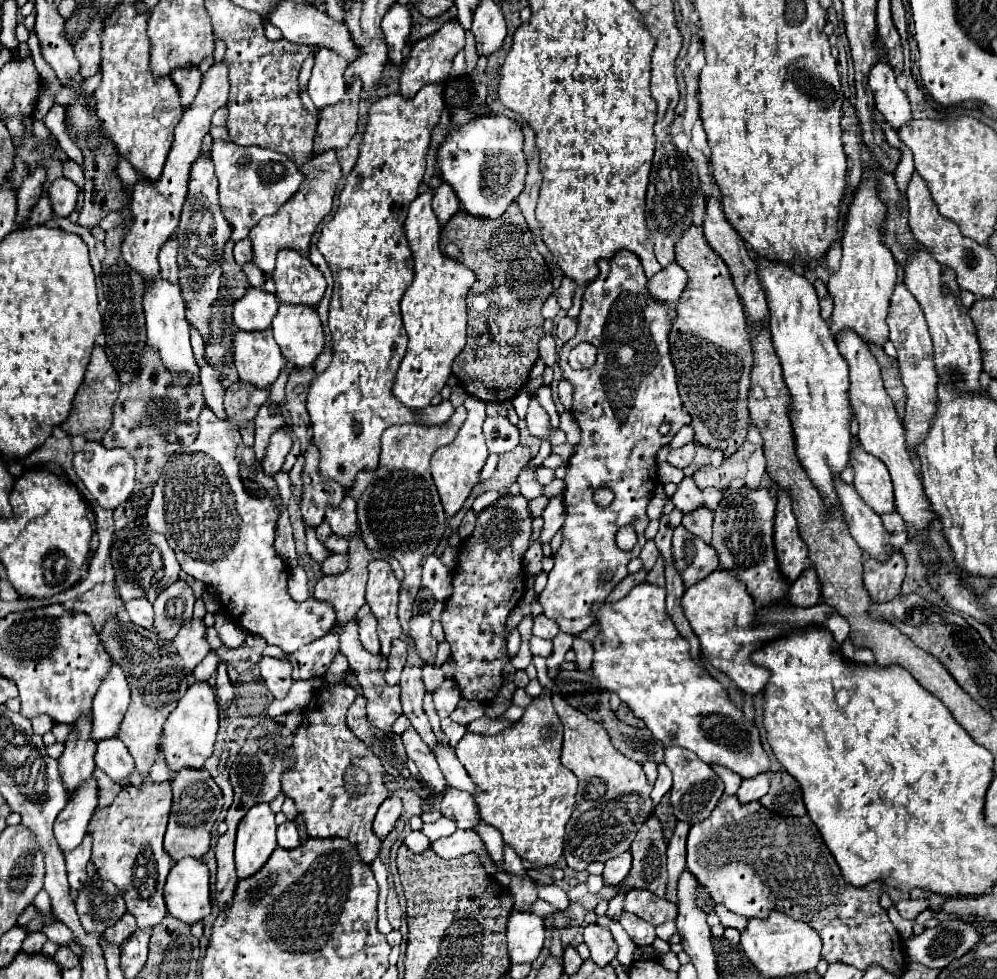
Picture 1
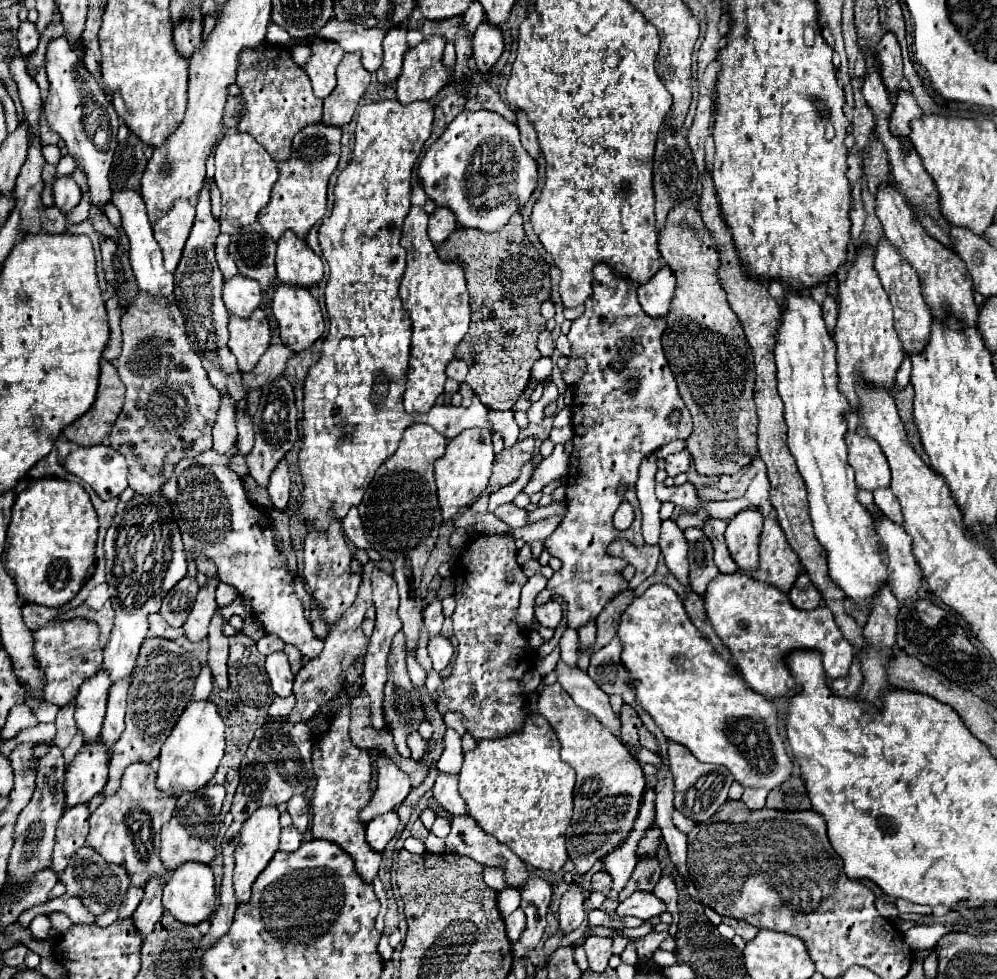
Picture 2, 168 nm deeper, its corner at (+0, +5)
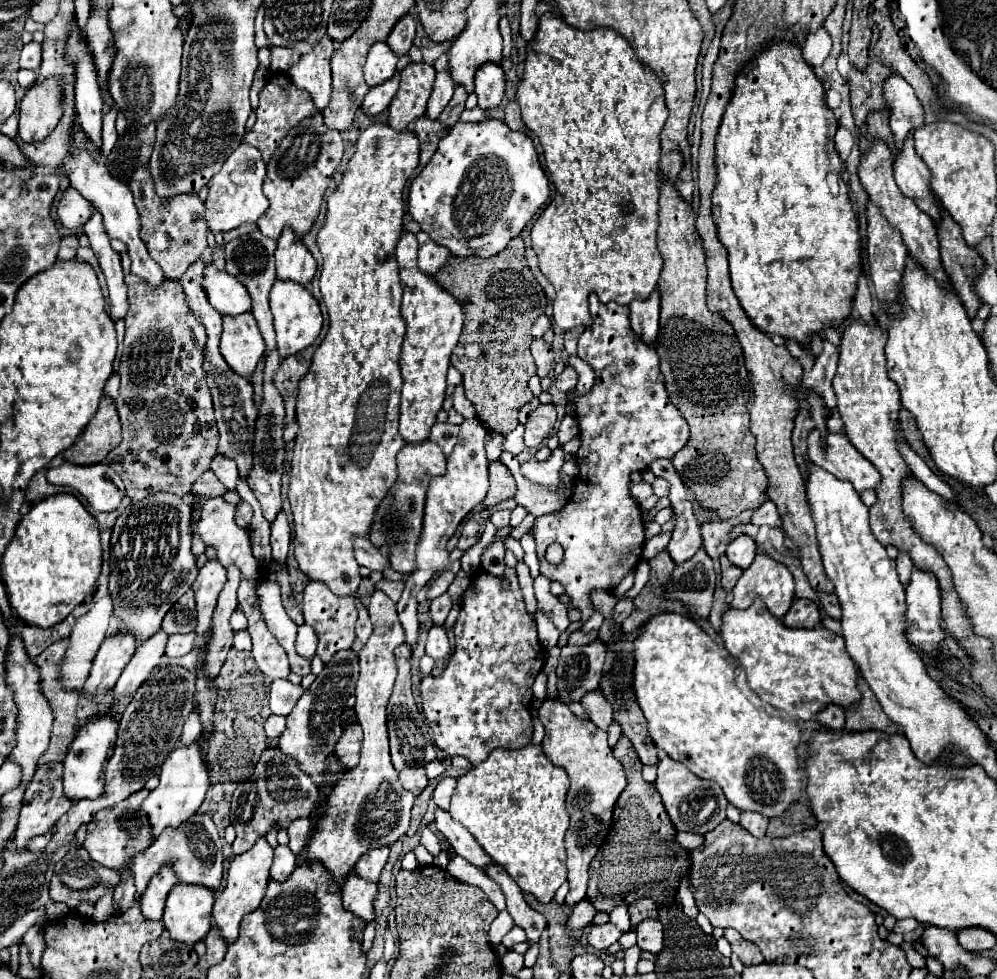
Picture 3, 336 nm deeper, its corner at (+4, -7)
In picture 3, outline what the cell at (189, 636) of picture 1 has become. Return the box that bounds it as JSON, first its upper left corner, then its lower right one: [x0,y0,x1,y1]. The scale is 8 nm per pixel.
[192,560,226,634]

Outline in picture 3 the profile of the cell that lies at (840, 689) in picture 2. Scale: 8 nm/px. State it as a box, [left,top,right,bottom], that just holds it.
[816,704,844,730]

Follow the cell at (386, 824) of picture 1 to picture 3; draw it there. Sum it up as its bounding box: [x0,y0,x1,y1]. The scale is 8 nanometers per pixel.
[356,846,390,882]

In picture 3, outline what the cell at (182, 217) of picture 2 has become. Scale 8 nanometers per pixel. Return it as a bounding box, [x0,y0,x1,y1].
[130,168,206,280]

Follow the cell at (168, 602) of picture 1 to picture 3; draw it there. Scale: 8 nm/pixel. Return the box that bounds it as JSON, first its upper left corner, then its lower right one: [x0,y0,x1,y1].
[162,590,196,634]

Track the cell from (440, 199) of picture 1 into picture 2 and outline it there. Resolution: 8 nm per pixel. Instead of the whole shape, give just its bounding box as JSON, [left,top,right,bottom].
[428,208,456,246]

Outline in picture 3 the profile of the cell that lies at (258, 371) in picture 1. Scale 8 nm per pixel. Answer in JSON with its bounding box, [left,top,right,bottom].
[220,312,264,380]

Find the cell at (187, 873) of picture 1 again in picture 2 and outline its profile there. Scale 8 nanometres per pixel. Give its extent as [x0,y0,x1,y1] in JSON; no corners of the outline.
[162,864,216,924]

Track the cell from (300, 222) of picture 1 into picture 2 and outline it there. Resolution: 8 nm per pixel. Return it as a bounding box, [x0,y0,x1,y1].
[258,122,342,240]

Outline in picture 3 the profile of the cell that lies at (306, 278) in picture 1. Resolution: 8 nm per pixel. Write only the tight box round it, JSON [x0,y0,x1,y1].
[274,228,316,286]

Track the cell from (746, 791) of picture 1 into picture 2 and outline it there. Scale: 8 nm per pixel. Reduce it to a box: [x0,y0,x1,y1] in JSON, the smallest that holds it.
[742,788,768,810]

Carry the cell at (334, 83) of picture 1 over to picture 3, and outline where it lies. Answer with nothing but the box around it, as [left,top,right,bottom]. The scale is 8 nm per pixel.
[288,36,334,110]

